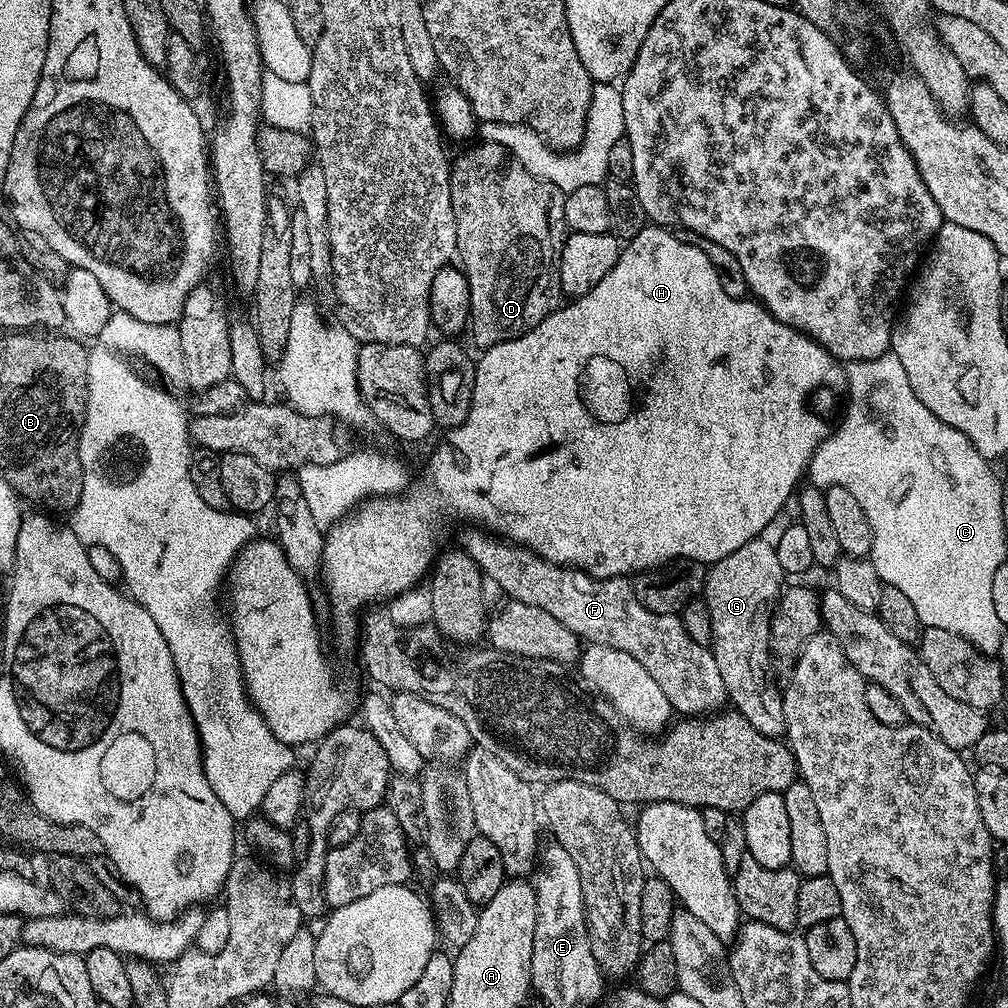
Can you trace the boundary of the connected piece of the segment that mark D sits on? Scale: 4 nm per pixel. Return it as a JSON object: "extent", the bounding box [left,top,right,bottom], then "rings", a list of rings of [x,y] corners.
{"extent":[450,142,566,349],"rings":[[[476,142],[473,148],[466,149],[457,160],[455,157],[450,167],[456,250],[470,290],[470,332],[472,328],[472,340],[477,344],[477,349],[493,348],[526,334],[561,307],[560,259],[566,239],[566,193],[524,169],[511,153],[496,144]]]}

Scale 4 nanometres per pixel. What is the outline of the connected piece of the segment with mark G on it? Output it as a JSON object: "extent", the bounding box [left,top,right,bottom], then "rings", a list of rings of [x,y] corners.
{"extent":[702,538,786,738],"rings":[[[757,538],[746,542],[746,546],[738,546],[734,554],[726,554],[716,564],[707,569],[704,578],[702,599],[710,614],[710,630],[712,641],[710,647],[718,671],[722,674],[722,682],[726,684],[731,707],[767,736],[777,738],[784,736],[784,698],[779,687],[768,681],[768,658],[770,659],[769,617],[770,606],[780,599],[781,591],[786,584],[786,573],[778,562],[775,543],[768,538]]]}

